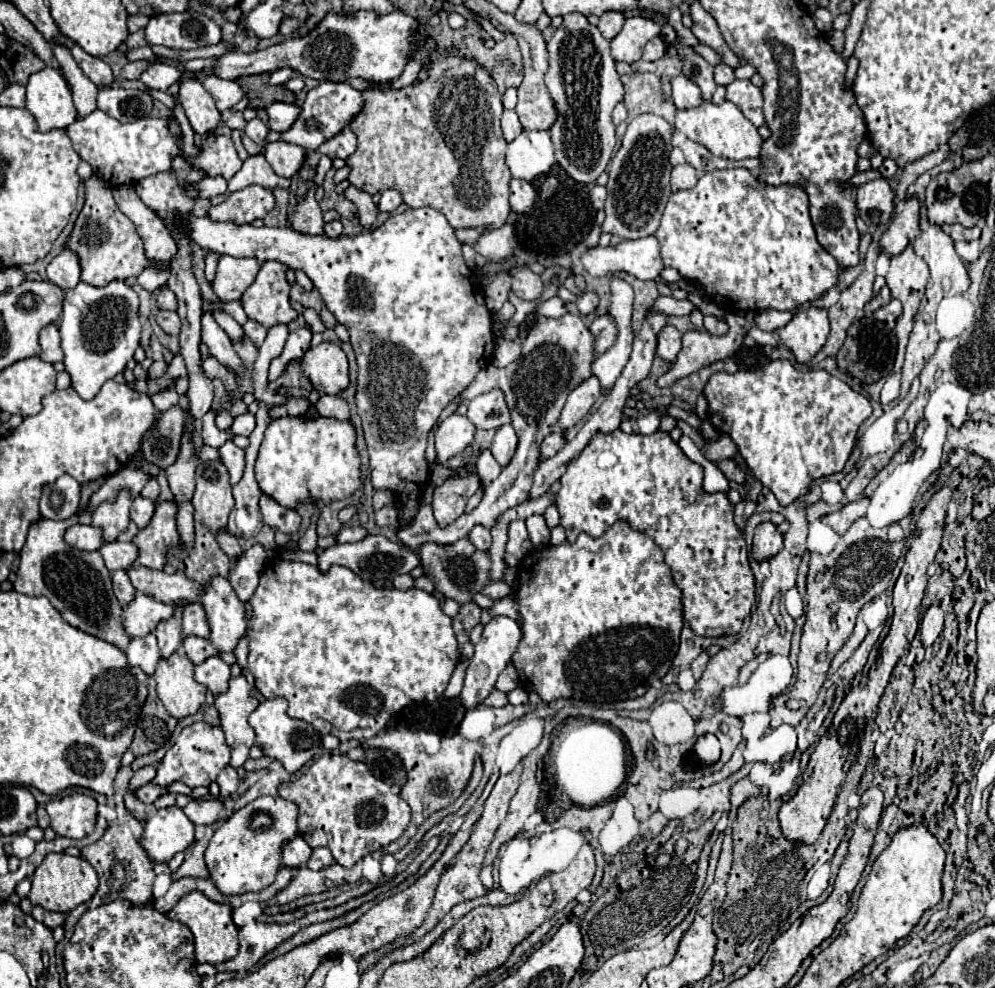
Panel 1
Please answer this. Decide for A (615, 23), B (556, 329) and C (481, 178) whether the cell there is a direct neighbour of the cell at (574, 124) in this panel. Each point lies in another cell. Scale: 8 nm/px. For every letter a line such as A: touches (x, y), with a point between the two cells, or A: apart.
A: touches (602, 33)
B: apart
C: apart

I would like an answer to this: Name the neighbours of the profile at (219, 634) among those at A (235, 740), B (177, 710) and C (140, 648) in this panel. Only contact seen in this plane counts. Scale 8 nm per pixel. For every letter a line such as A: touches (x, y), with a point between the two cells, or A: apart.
A: apart
B: apart
C: apart

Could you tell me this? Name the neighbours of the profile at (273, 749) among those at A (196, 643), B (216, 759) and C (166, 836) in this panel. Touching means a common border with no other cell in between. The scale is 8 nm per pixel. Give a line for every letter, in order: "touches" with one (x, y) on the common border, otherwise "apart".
A: apart
B: apart
C: apart

